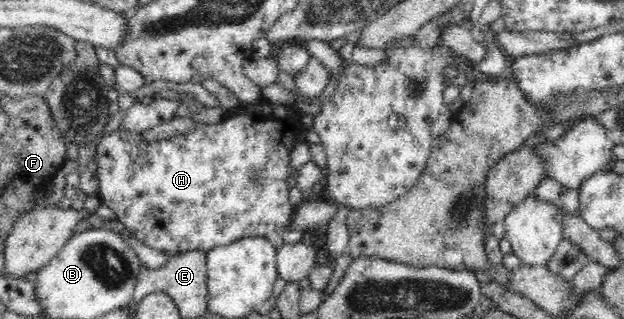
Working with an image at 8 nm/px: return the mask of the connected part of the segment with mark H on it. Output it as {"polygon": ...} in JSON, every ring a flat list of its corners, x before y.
{"polygon":[[265,99,259,102,248,104,246,107,240,105,236,109,230,110,222,121,218,124,198,124,186,135,176,136,166,140,159,140,155,143,149,143,142,139,142,132,126,132,120,128,108,132,102,140,97,143,94,159,96,162,96,174,98,174,98,191,96,195,101,203,114,211,115,217,122,222,126,229,130,231,131,236,144,242,144,244,170,254,170,257,176,256,186,251,200,249,208,251,221,245,228,245,238,241,243,237,258,236,262,237,268,233,282,233,280,229,286,227,293,218,293,206,290,204,288,196,288,178,290,177,290,152,299,141,298,138,307,128,300,122,300,115,304,108,299,103,294,105,272,104]]}

